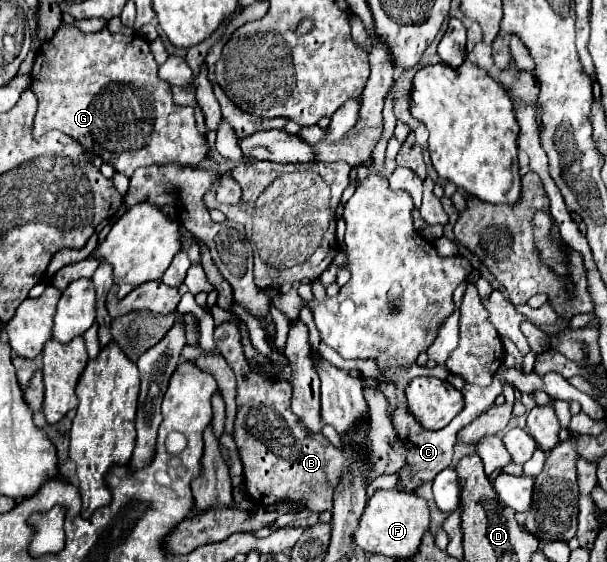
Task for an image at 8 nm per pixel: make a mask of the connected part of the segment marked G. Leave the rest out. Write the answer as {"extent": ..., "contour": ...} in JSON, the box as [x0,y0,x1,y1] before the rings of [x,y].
{"extent":[30,23,208,175],"contour":[[[62,23],[50,41],[40,45],[36,53],[36,65],[32,67],[32,85],[30,89],[38,97],[38,113],[34,117],[32,137],[40,139],[48,131],[62,131],[80,145],[102,157],[104,163],[110,163],[116,171],[132,175],[138,167],[148,165],[198,165],[208,151],[206,141],[200,137],[194,125],[194,109],[176,105],[172,101],[170,83],[158,77],[158,65],[150,53],[150,45],[140,35],[112,35],[106,27],[96,33],[80,33],[72,25]]]}

